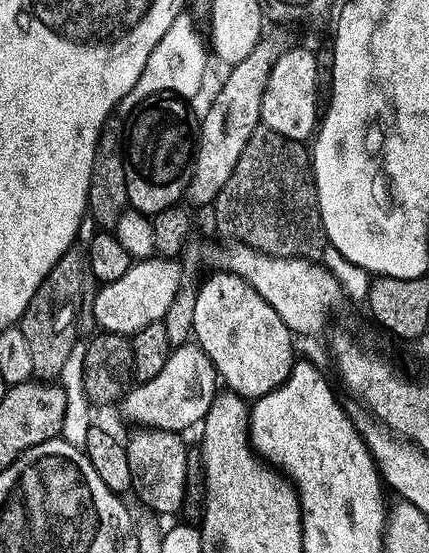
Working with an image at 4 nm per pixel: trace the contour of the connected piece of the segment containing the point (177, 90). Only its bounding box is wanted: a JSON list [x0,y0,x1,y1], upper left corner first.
[117,17,202,113]

